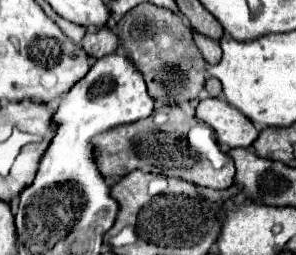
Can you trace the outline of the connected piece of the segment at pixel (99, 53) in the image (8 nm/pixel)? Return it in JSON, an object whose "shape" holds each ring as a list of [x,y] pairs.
{"shape":[[[104,27],[98,33],[86,33],[82,39],[82,47],[90,59],[100,59],[116,51],[118,37],[112,31],[108,31],[108,27]]]}

